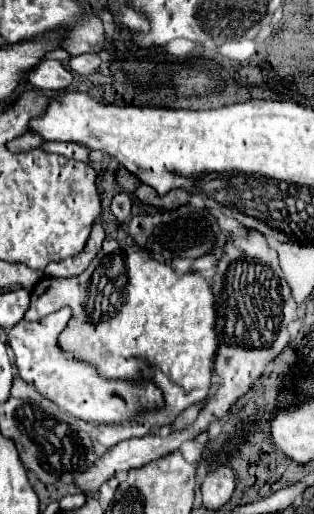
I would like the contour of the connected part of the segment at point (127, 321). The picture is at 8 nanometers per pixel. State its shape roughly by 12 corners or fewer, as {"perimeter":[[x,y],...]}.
{"perimeter":[[106,238],[44,276],[24,320],[70,306],[60,346],[104,378],[152,378],[166,408],[100,426],[114,446],[202,402],[212,282]]}

